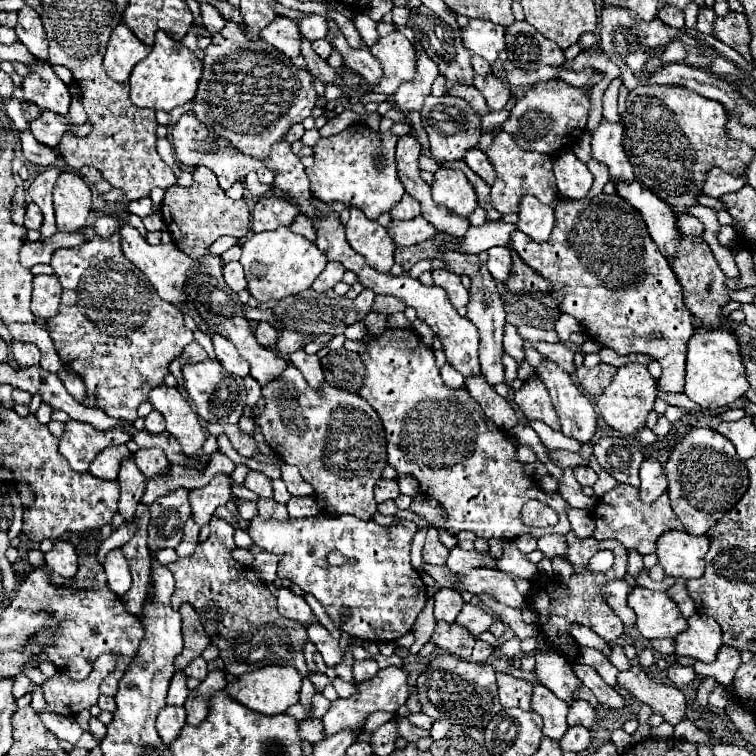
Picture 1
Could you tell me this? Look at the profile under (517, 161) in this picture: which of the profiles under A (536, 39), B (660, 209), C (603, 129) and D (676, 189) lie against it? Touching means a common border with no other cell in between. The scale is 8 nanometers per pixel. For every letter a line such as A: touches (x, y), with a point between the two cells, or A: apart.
A: apart
B: apart
C: apart
D: apart

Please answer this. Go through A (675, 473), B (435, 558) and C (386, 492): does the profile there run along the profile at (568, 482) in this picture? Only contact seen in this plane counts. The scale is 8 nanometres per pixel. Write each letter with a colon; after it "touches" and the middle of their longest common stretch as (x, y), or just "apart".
A: apart
B: apart
C: apart

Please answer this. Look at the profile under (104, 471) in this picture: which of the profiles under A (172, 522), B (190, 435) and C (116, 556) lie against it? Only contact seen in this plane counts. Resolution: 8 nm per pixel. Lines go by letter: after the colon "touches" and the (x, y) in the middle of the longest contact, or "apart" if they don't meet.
A: apart
B: apart
C: apart

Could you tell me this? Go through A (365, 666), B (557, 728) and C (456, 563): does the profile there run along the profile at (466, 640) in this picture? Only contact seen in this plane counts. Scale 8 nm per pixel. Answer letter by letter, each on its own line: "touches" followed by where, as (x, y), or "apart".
A: apart
B: apart
C: apart

